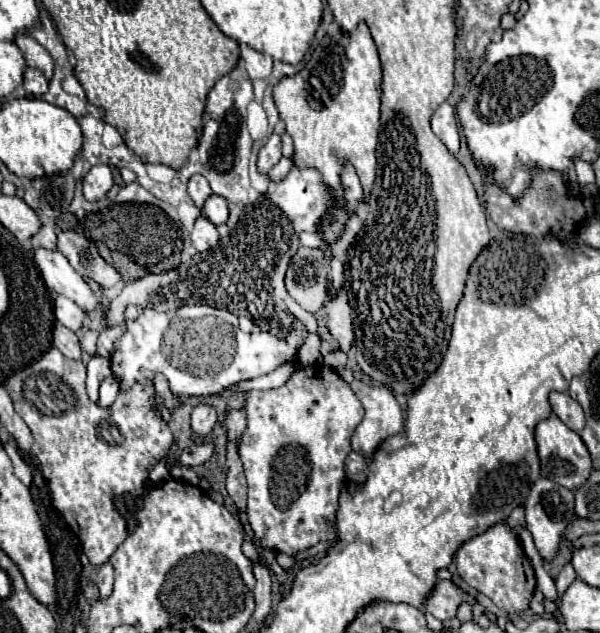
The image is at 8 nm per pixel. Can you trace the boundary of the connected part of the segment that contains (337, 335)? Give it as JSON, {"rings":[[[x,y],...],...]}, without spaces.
{"rings":[[[328,283],[328,301],[326,301],[326,327],[332,333],[332,337],[342,343],[342,339],[350,339],[348,337],[348,329],[354,333],[352,327],[352,307],[348,303],[346,297],[346,289],[338,289],[334,291]]]}

